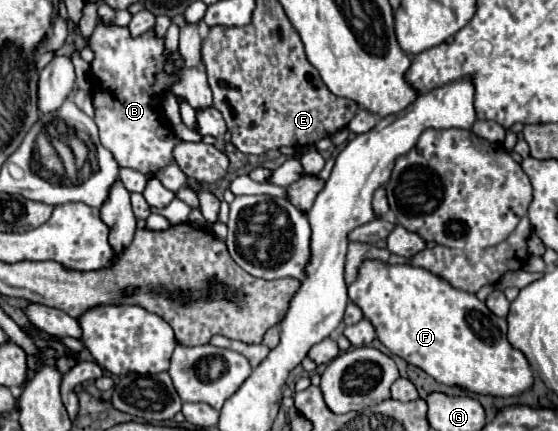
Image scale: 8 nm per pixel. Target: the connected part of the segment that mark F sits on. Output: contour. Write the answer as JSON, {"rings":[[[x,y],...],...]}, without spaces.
{"rings":[[[364,260],[358,268],[358,278],[348,286],[350,300],[364,312],[376,328],[378,340],[408,364],[418,366],[432,378],[448,386],[460,386],[476,394],[516,396],[532,386],[532,368],[526,356],[516,350],[506,338],[506,320],[494,316],[476,294],[456,290],[444,278],[426,268],[410,264],[388,264],[382,260]]]}

